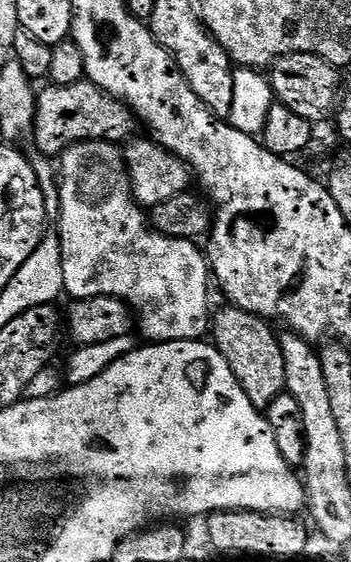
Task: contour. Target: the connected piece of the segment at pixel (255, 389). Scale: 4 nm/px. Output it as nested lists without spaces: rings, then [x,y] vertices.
[[[225,305],[225,310],[220,310],[211,315],[210,331],[211,341],[224,358],[227,369],[236,379],[243,397],[252,407],[264,412],[267,406],[275,400],[279,394],[285,393],[284,371],[285,351],[276,343],[272,335],[273,328],[265,319],[248,314],[236,306]]]

